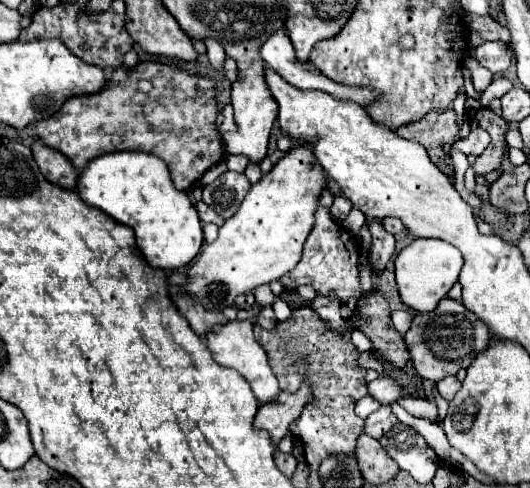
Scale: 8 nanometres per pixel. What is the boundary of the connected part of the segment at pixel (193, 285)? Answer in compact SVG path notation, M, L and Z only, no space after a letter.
M309 145L285 153L271 173L249 189L237 213L219 227L219 237L197 255L187 271L187 285L181 289L199 299L205 309L223 311L233 305L235 297L283 277L301 259L303 243L315 223L313 213L323 187L325 173Z

